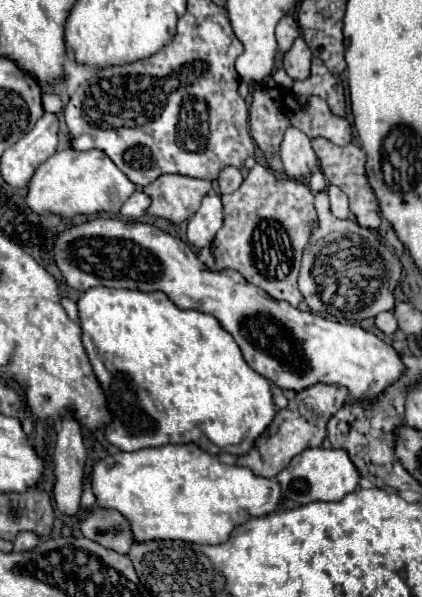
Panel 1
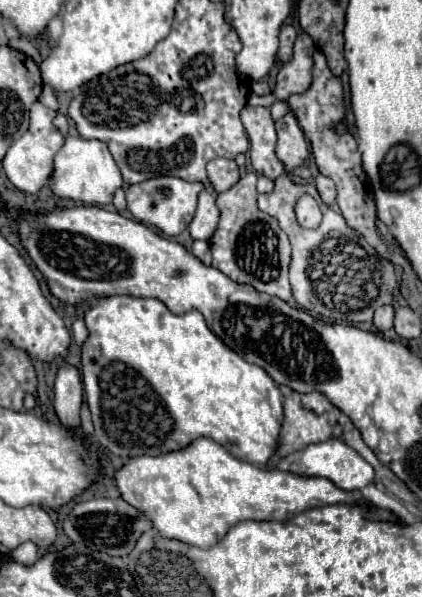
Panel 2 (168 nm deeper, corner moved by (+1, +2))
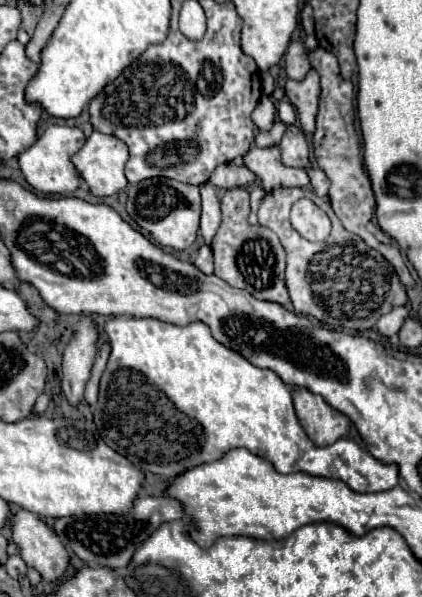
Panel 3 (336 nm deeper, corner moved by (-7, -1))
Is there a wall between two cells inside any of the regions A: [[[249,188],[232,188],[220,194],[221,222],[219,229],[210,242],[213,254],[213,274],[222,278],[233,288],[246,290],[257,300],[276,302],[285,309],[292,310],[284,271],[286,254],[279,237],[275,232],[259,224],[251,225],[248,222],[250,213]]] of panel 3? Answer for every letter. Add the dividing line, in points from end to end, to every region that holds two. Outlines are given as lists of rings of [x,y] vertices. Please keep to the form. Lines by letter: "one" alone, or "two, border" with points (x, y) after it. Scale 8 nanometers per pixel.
A: one

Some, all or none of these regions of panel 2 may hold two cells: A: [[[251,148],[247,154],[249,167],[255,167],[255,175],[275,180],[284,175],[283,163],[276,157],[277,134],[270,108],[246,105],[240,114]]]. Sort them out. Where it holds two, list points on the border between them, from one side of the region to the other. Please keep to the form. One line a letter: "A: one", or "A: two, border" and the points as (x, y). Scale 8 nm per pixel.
A: one

